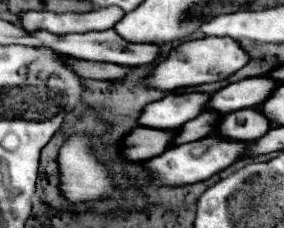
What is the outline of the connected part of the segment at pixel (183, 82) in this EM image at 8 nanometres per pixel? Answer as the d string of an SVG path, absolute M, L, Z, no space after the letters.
M232 38L192 40L192 42L184 42L178 48L174 48L172 54L152 70L152 74L146 78L146 84L162 92L172 92L176 88L188 88L188 86L198 86L206 82L226 80L228 76L244 68L248 62L250 62L248 52L242 50L242 46Z

